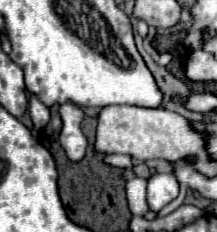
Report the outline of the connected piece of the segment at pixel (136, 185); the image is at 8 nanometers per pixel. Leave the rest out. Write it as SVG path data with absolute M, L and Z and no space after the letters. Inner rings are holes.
M132 167L124 169L124 179L126 179L126 195L128 195L128 205L130 205L132 215L144 215L148 211L146 179L138 177Z

